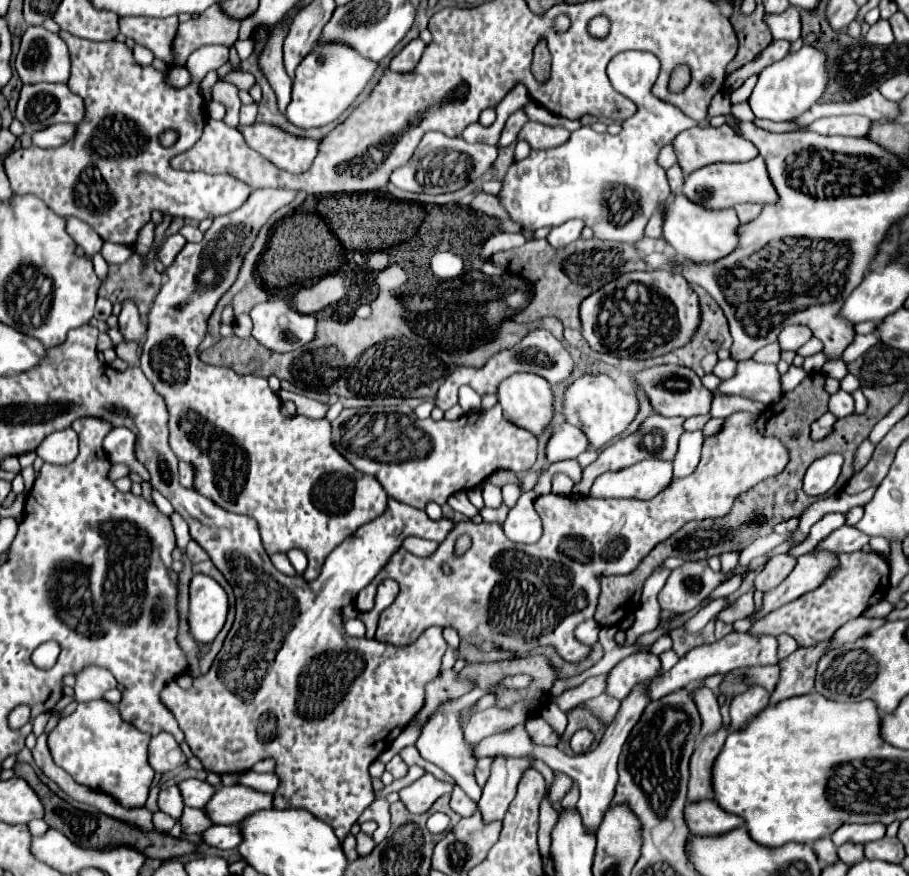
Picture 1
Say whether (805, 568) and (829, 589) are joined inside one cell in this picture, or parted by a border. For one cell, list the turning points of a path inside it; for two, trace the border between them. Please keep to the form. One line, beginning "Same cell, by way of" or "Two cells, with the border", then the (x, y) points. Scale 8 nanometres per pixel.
Two cells, with the border (772, 612), (820, 586), (829, 576), (829, 573), (839, 565), (837, 553)

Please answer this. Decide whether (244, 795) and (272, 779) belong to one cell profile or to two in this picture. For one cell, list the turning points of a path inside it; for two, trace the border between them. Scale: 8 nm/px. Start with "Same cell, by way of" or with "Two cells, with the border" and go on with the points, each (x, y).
Two cells, with the border (238, 784), (250, 786), (250, 788), (255, 788), (256, 790), (261, 790), (262, 792), (275, 793)

